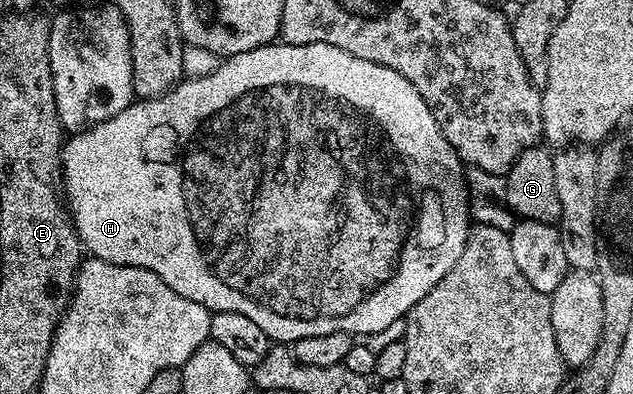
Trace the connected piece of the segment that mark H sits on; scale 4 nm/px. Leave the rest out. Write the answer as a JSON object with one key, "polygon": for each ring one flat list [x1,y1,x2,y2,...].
{"polygon":[[271,43,271,44,269,44,269,45,262,45,262,46,261,46,261,47,259,47,259,48,258,48,258,49,253,49,253,50,252,50,252,51,244,51,244,52,243,52,243,53,241,53,241,54,240,54,240,55,236,55,236,56,235,56,235,57,228,57,228,58,225,58,225,60,223,60,223,61,222,61,222,62,221,62,221,63,220,63,220,64,219,64,219,65,218,65,218,66,217,66,217,67,216,67,216,71,212,71,212,75,204,75,204,76,203,76,203,77,186,77,186,78,185,78,185,79,183,79,183,80,181,80,181,81,179,81,179,82,178,82,178,84,177,84,177,85,175,85,175,86,174,86,174,88,172,88,172,89,170,89,170,90,168,90,168,91,167,91,167,92,166,92,166,93,165,93,165,94,164,94,164,95,160,95,160,96,159,96,159,97,148,97,148,98,145,98,145,99,138,99,138,100,135,100,135,101,134,101,134,102,133,102,133,103,132,103,132,104,131,104,131,105,130,105,130,106,128,106,128,107,127,107,127,108,126,108,126,109,125,109,125,110,124,110,124,111,120,111,120,115,112,115,112,119,108,119,108,120,107,120,107,121,101,121,101,122,100,122,100,123,96,123,96,124,95,124,95,125,92,125,92,126,90,126,90,128,88,128,88,129,83,129,83,130,81,130,81,131,78,131,78,132,75,132,75,133,74,133,74,134,73,134,73,136,71,136,71,137,74,137,74,138,72,138,72,139,71,139,71,141,70,141,70,138,69,138,69,140,67,140,67,141,66,141,66,142,65,142,65,144,63,144,63,147,62,147,62,181,63,181,63,182,64,182,64,204,65,204,65,206,66,206,66,208,67,208,67,210,68,210,68,212,69,212,69,214,70,214,70,219,71,219,71,221,73,221,73,222,74,222,74,230,76,230,76,231,77,231,77,232,78,232,78,238,80,238,80,239,81,239,81,241,82,241,82,247,83,247,83,250,85,250,85,252,86,252,86,253,87,253,87,254,89,254,89,256,91,256,91,257,99,257,99,258,100,258,100,259,104,259,104,260,105,260,105,261,107,261,107,262,108,262,108,263,116,263,116,264,117,264,117,265,127,265,127,266,128,266,128,267,140,267,140,268,141,268,141,269,147,269,147,270,148,270,148,271,152,271,152,272,153,272,153,273,155,273,155,275,156,275,156,276,158,276,158,277,159,277,159,278,160,278,160,279,164,279,164,283,168,283,168,287,172,287,172,291,176,291,176,295,184,295,184,299,192,299,192,303,200,303,200,304,201,304,201,305,203,305,203,307,204,307,204,308,205,308,205,309,209,309,209,310,211,310,211,311,213,311,213,312,215,312,215,313,219,313,219,312,220,312,220,311,236,311,236,315,244,315,244,316,245,316,245,317,246,317,246,318,247,318,247,319,252,319,252,323,257,323,257,325,258,325,258,326,260,326,260,331,264,331,264,335,268,335,268,336,269,336,269,337,270,337,270,339,271,339,271,342,274,342,274,343,293,343,293,342,295,342,295,341,298,341,298,340,300,340,300,338,301,338,301,337,307,337,307,336,308,336,308,335,330,335,330,334,331,334,331,333,332,333,332,331,340,331,340,332,341,332,341,333,349,333,349,334,351,334,351,335,359,335,359,334,358,334,358,333,382,333,382,332,384,332,384,331,385,331,385,329,390,329,390,328,392,328,392,327,393,327,393,325,394,325,394,324,396,324,396,323,397,323,397,321,398,321,398,324,399,324,399,322,401,322,401,321,402,321,402,320,403,320,403,318,405,318,405,316,406,316,406,314,407,314,407,313,409,313,409,311,410,311,410,309,411,309,411,308,412,308,412,307,416,307,416,303,420,303,420,299,424,299,424,295,428,295,428,291,432,291,432,287,436,287,436,283,440,283,440,279,444,279,444,275,448,275,448,271,452,271,452,267,456,267,456,259,460,259,460,251,464,251,464,243,465,243,465,242,466,242,466,236,468,236,468,235,469,235,469,234,470,234,470,230,471,230,471,228,472,228,472,218,471,218,471,215,470,215,470,207,469,207,469,204,468,204,468,202,467,202,467,199,466,199,466,178,465,178,465,176,464,176,464,166,463,166,463,163,462,163,462,160,461,160,461,159,459,159,459,158,458,158,458,156,457,156,457,155,456,155,456,151,455,151,455,150,454,150,454,148,452,148,452,147,451,147,451,145,450,145,450,144,449,144,449,143,448,143,448,139,444,139,444,131,440,131,440,127,439,127,439,126,438,126,438,124,437,124,437,123,436,123,436,119,435,119,435,118,434,118,434,116,433,116,433,115,432,115,432,111,431,111,431,110,430,110,430,108,429,108,429,107,428,107,428,103,424,103,424,99,420,99,420,91,416,91,416,87,412,87,412,83,408,83,408,79,404,79,404,75,400,75,400,71,392,71,392,67,384,67,384,66,383,66,383,65,381,65,381,64,380,64,380,63,368,63,368,59,356,59,356,55,348,55,348,51,340,51,340,47,332,47,332,46,331,46,331,45,325,45,325,44,324,44,324,43,316,43,316,44,315,44,315,45,284,45,284,44,281,44,281,43]]}

